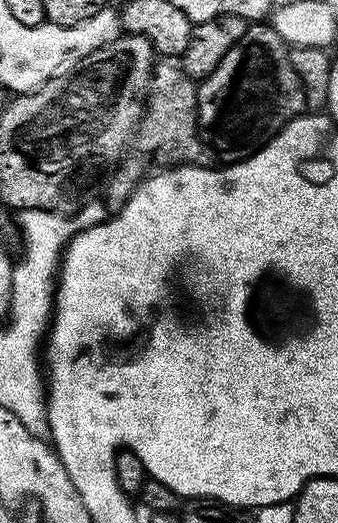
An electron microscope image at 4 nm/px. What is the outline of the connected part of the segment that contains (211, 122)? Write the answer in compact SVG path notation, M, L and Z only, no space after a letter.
M264 21L253 22L246 27L245 32L242 33L241 39L229 49L224 57L222 57L221 63L217 65L217 68L209 73L209 75L203 77L202 82L199 84L196 92L196 121L200 124L201 136L205 144L207 144L211 150L213 147L213 149L224 158L224 161L227 161L229 164L243 163L244 160L249 159L254 153L261 151L261 149L265 147L290 120L305 114L304 86L298 77L298 73L294 73L294 65L290 65L290 57L288 56L289 50L289 45L285 43L284 39L278 35L271 25Z

